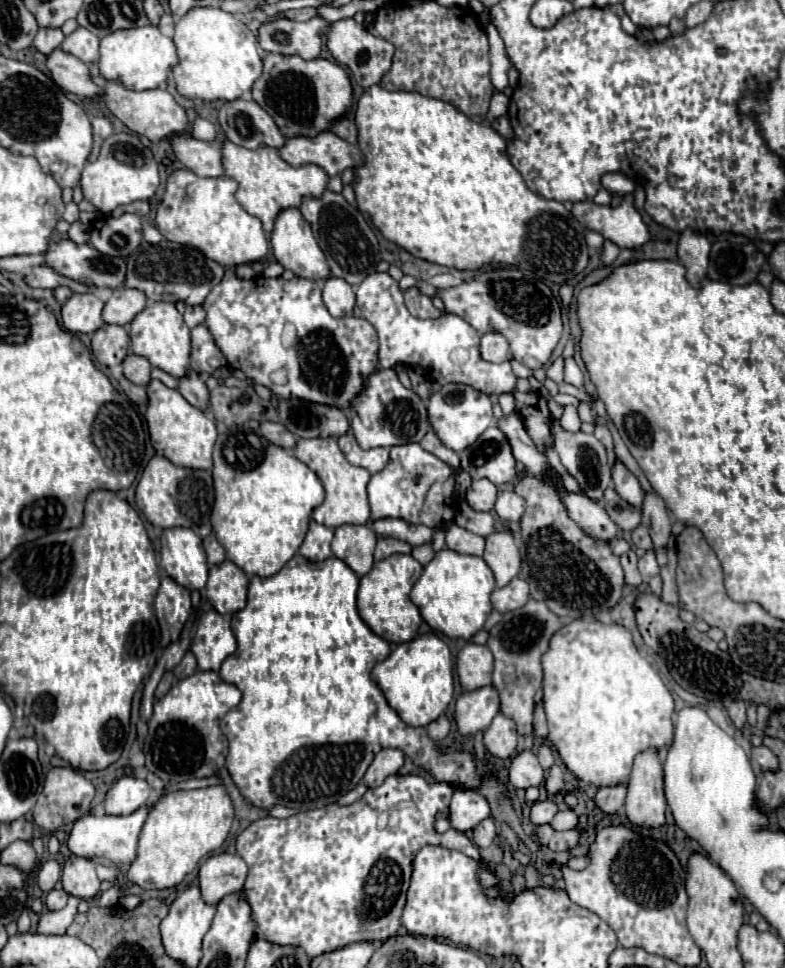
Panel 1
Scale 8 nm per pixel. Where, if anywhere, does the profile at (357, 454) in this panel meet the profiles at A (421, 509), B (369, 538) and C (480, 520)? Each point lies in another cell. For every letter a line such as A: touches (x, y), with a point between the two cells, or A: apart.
A: touches (385, 465)
B: apart
C: apart

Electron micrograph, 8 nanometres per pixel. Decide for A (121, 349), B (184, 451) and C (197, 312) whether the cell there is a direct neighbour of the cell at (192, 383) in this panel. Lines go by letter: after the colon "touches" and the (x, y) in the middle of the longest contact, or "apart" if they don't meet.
A: apart
B: touches (188, 401)
C: apart

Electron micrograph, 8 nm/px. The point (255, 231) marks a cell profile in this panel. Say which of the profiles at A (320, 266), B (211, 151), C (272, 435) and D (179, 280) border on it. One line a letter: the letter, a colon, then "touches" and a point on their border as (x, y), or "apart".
A: touches (269, 245)
B: touches (201, 175)
C: apart
D: touches (196, 249)

